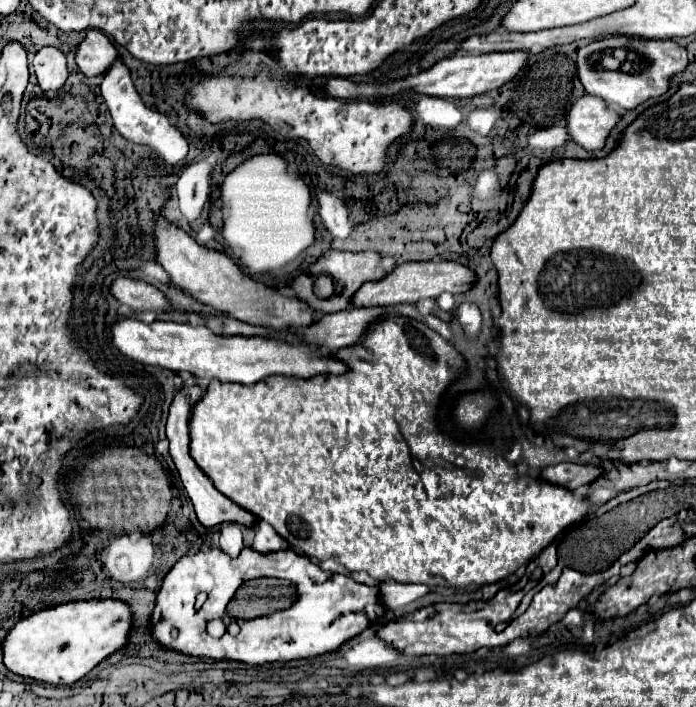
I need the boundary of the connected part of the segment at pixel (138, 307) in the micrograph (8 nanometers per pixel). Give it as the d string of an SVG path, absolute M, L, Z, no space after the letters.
M119 277L113 285L111 285L111 293L127 307L135 309L135 311L149 311L149 309L169 309L169 303L165 299L165 295L145 283L145 281L135 281L129 277Z

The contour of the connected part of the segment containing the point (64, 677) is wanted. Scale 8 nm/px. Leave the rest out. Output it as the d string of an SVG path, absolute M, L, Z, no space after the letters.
M113 599L73 601L45 607L17 621L5 635L3 663L21 677L37 679L51 685L71 685L99 665L105 657L119 651L131 631L129 605Z

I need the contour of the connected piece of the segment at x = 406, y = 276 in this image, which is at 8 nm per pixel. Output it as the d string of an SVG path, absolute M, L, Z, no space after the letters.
M421 261L421 263L401 263L379 283L365 283L355 293L355 307L375 307L375 305L397 305L397 303L417 303L419 299L437 299L441 293L465 293L477 281L477 273L457 261Z

